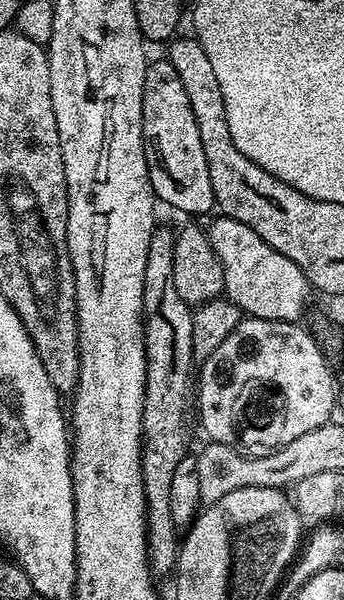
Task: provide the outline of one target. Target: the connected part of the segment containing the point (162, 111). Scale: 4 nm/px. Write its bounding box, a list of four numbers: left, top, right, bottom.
[142,60,215,214]

